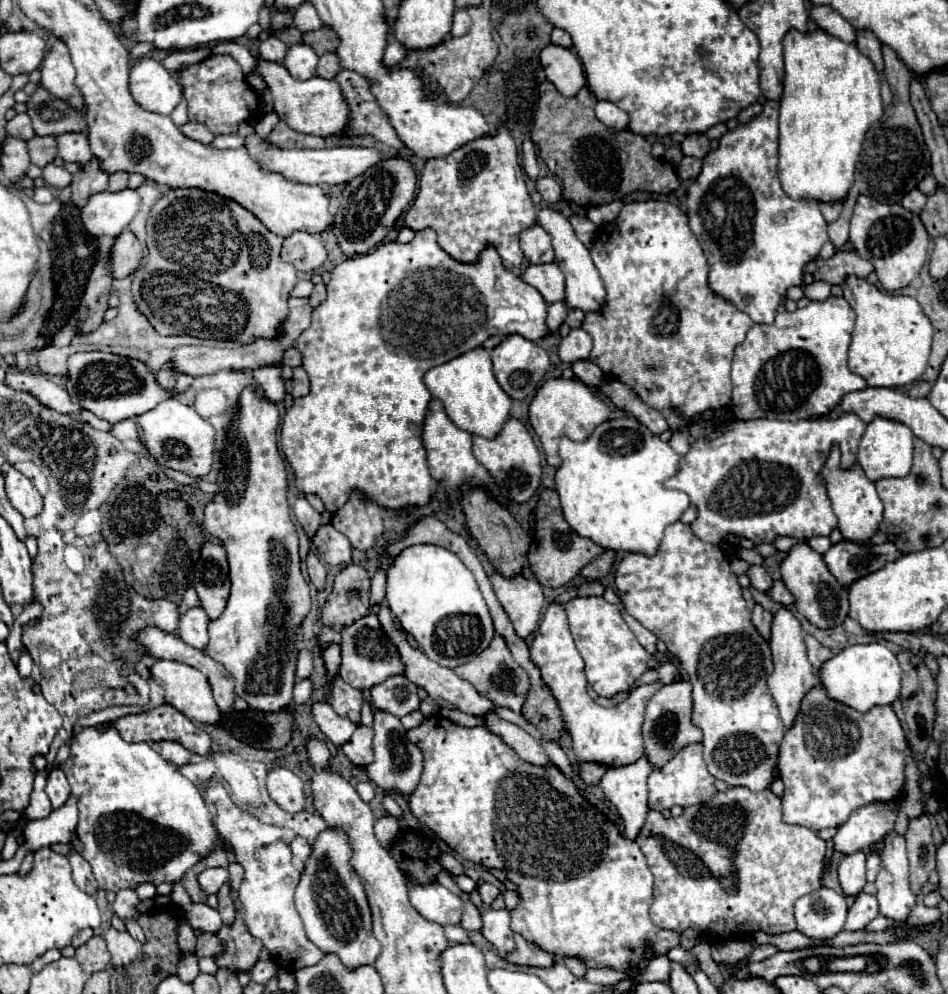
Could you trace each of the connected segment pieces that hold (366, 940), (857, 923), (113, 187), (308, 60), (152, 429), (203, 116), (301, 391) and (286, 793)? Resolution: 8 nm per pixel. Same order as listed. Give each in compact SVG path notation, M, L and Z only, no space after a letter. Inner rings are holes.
M325 828L313 842L311 856L295 890L295 908L303 918L305 932L321 952L333 952L349 968L357 964L373 964L381 952L381 944L371 932L371 910L365 888L351 866L351 842L341 828Z
M861 892L855 898L853 908L847 914L847 922L845 922L845 930L863 930L875 916L877 916L877 898L871 894Z
M113 172L109 176L109 190L119 192L121 188L127 186L127 178L129 178L129 172Z
M295 44L295 46L289 48L283 64L285 64L285 68L289 70L289 74L291 74L293 78L309 80L309 78L315 76L317 54L315 54L313 48L307 46L307 44Z
M169 398L165 402L159 402L153 410L149 410L133 420L137 422L141 442L155 456L155 460L163 462L167 458L169 468L179 470L191 478L201 478L211 472L217 432L191 406L183 404L179 398Z
M211 54L203 62L187 66L177 76L189 108L189 122L205 124L213 134L233 134L241 120L259 118L259 98L247 84L241 66L231 56Z
M293 368L293 398L309 394L309 376L303 368Z
M287 768L269 772L267 792L287 812L301 812L305 808L305 782Z

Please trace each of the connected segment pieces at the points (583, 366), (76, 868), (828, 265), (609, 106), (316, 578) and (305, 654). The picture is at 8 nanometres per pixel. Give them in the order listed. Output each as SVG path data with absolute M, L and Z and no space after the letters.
M577 360L575 364L573 364L573 372L575 372L575 376L581 380L581 382L585 382L585 384L589 384L591 388L597 388L601 382L603 382L603 372L601 372L601 368L597 366L597 364L593 364L591 360Z
M75 850L69 854L69 862L71 862L71 868L73 868L73 880L75 884L87 892L87 894L95 894L97 892L97 880L93 876L93 870L89 866L87 860L83 860L81 854L77 854Z
M837 250L829 260L817 258L817 270L815 280L823 280L829 284L843 284L849 274L855 274L859 278L867 278L867 274L873 272L873 264L855 252L843 252Z
M607 100L597 102L595 112L597 112L597 118L599 118L605 126L609 126L609 128L613 128L613 130L625 130L627 124L629 124L629 114L627 114L625 110L621 110L621 108L619 108L617 104L613 104L613 102L607 102Z
M313 552L307 554L307 574L309 574L311 582L315 584L315 588L319 588L319 590L325 588L325 576L327 576L327 572L325 572L323 562Z
M301 650L297 656L297 676L309 678L313 672L313 654L309 650Z

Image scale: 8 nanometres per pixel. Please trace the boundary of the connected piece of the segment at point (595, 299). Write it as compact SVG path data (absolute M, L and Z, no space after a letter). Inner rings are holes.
M543 208L537 216L537 222L551 234L553 238L553 250L555 250L555 262L559 264L559 268L563 270L565 274L565 280L567 280L567 290L565 290L565 302L571 306L571 308L579 308L583 312L599 312L603 306L605 306L605 288L603 288L603 280L591 260L591 254L589 250L577 240L569 220L551 210L551 208Z

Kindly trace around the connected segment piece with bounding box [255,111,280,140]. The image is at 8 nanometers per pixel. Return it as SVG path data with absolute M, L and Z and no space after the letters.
M273 111L264 117L261 117L255 125L255 132L263 139L266 140L272 129L279 122L279 117Z

